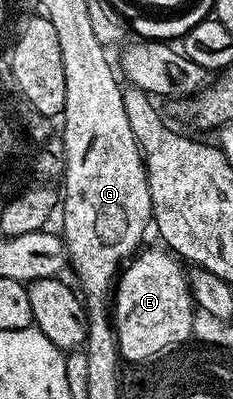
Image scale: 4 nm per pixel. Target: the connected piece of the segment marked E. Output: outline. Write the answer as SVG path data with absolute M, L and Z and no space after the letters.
M142 250L120 272L115 283L115 290L111 295L111 318L113 331L117 334L117 350L120 358L129 363L145 363L156 355L168 352L190 342L189 334L193 331L193 311L195 304L193 294L189 291L189 277L182 260L168 250L145 251Z

